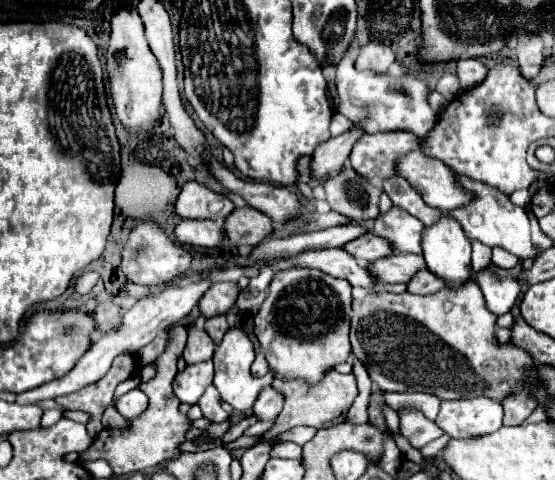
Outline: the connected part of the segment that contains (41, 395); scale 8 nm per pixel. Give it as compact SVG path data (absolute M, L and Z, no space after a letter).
M200 279L200 281L178 281L174 285L170 285L168 289L164 289L162 293L158 295L148 295L148 297L142 297L136 301L136 305L126 311L126 315L122 317L122 323L112 329L112 331L106 331L104 335L100 335L94 345L88 349L88 353L84 353L84 357L80 357L80 361L74 365L74 369L70 373L66 373L64 377L60 379L54 379L54 381L48 381L36 389L30 389L30 391L24 391L24 393L18 393L16 397L16 403L20 405L36 405L40 401L46 401L46 399L56 399L60 395L68 395L68 393L74 393L90 383L96 383L100 377L104 377L104 373L108 373L114 357L118 357L120 353L136 353L138 349L142 349L144 345L148 345L156 335L164 333L166 329L170 329L172 325L180 323L190 311L192 307L198 305L200 297L206 293L206 289L210 287L210 279Z

